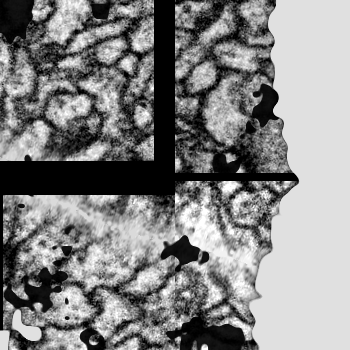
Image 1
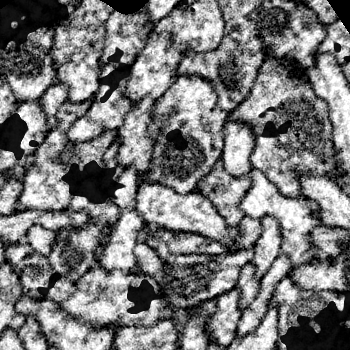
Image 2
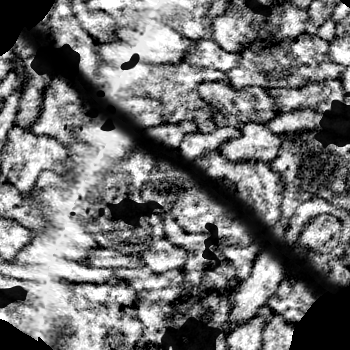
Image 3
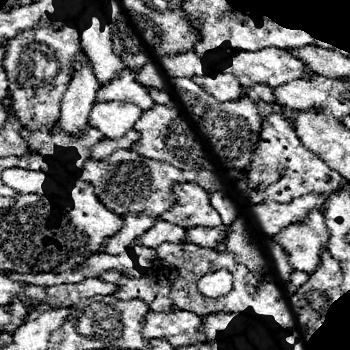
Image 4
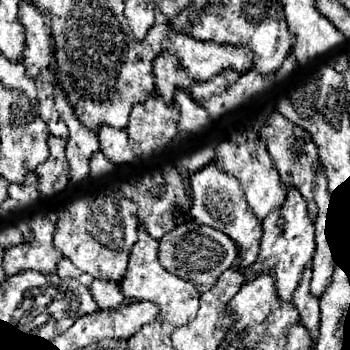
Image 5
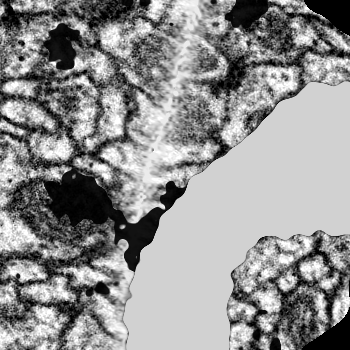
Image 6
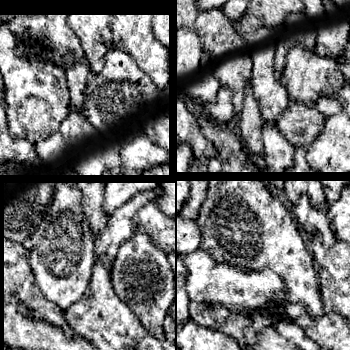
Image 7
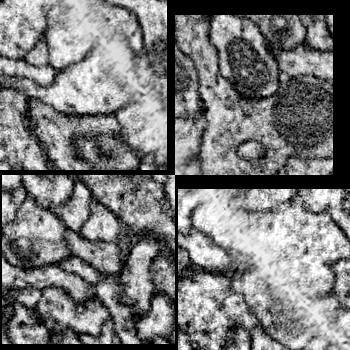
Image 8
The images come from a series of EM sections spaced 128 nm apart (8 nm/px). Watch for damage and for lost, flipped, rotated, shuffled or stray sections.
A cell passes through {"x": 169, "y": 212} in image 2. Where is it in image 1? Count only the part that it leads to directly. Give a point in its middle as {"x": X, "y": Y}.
{"x": 107, "y": 85}

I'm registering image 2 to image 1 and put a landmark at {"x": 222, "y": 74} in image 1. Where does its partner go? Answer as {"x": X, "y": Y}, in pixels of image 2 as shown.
{"x": 189, "y": 328}

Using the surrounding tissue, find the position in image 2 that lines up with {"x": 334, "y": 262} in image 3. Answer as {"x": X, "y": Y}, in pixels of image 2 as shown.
{"x": 265, "y": 50}

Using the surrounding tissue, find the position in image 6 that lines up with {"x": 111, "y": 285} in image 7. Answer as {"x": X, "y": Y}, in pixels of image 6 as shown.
{"x": 83, "y": 72}

